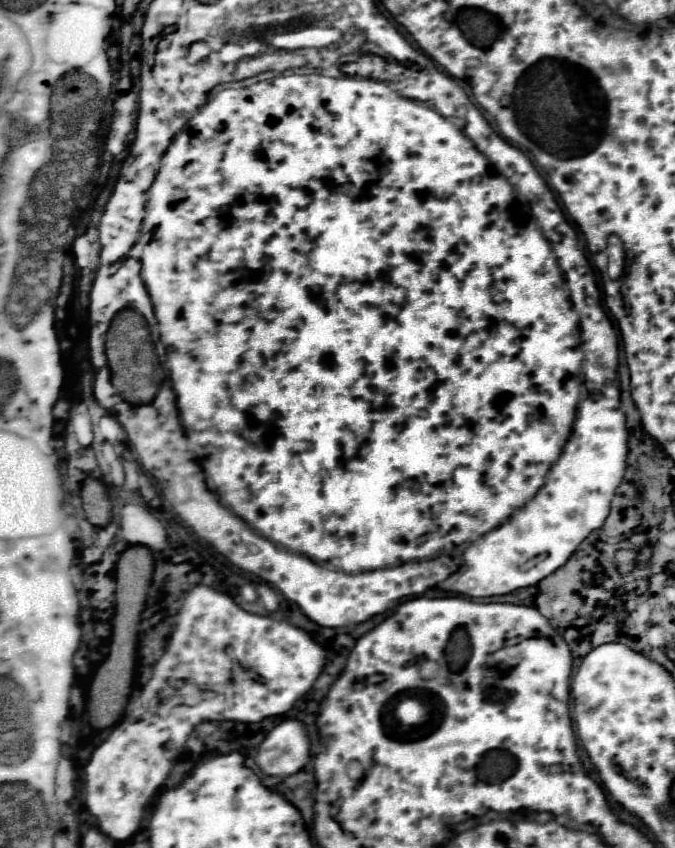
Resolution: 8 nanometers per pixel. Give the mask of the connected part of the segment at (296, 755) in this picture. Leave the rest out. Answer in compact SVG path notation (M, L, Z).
M286 719L278 723L260 743L256 765L272 777L298 773L310 759L308 733L304 723Z

